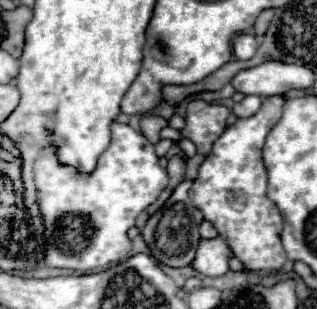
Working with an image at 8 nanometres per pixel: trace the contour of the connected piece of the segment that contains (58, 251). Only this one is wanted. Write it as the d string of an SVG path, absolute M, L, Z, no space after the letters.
M111 124L111 144L99 156L93 172L83 174L75 166L61 164L55 146L45 146L35 160L37 204L45 222L43 264L51 268L95 270L131 256L129 228L135 218L153 204L167 186L167 172L159 166L153 144L127 124Z

